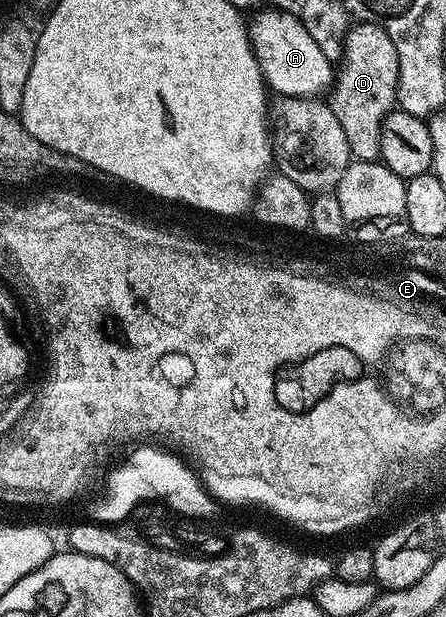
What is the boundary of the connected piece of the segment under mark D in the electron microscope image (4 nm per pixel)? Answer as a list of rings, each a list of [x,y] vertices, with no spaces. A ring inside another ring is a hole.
[[[356,22],[343,38],[343,54],[337,60],[337,70],[333,75],[333,86],[329,91],[329,102],[333,109],[333,117],[341,124],[345,132],[345,141],[349,141],[349,149],[356,160],[373,163],[380,158],[381,133],[383,121],[388,111],[396,106],[397,85],[399,84],[399,54],[382,25],[379,23]]]

